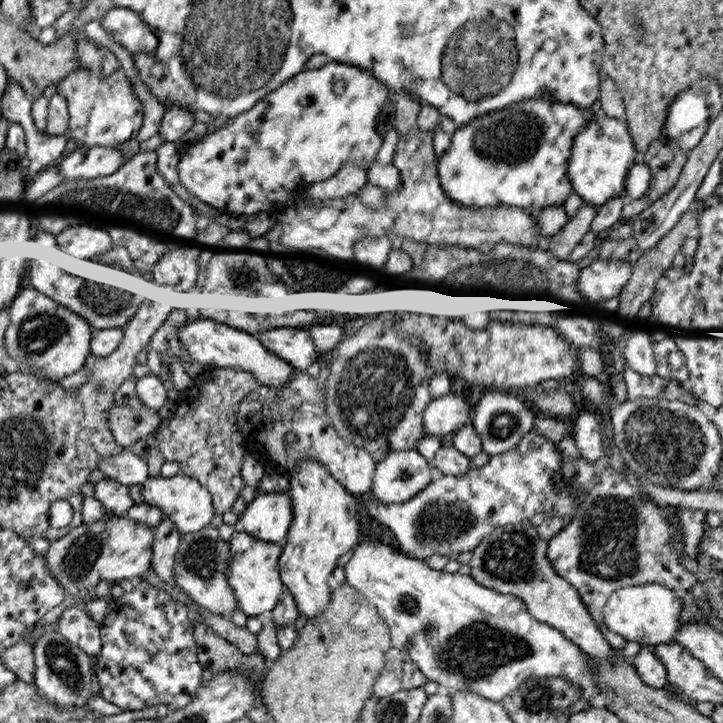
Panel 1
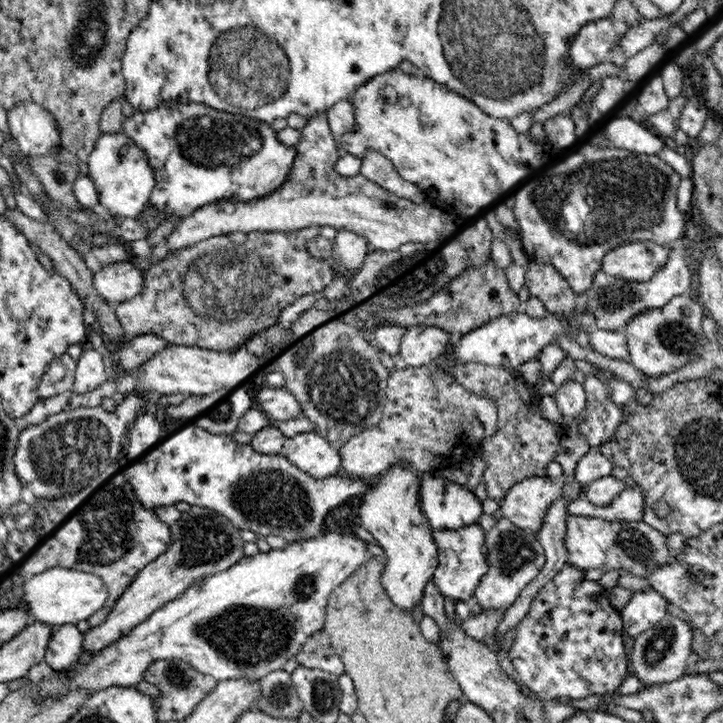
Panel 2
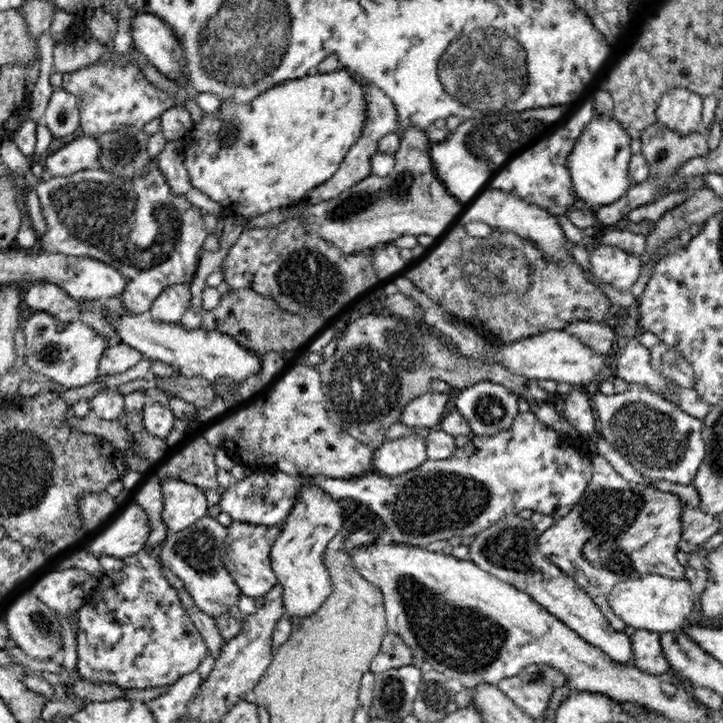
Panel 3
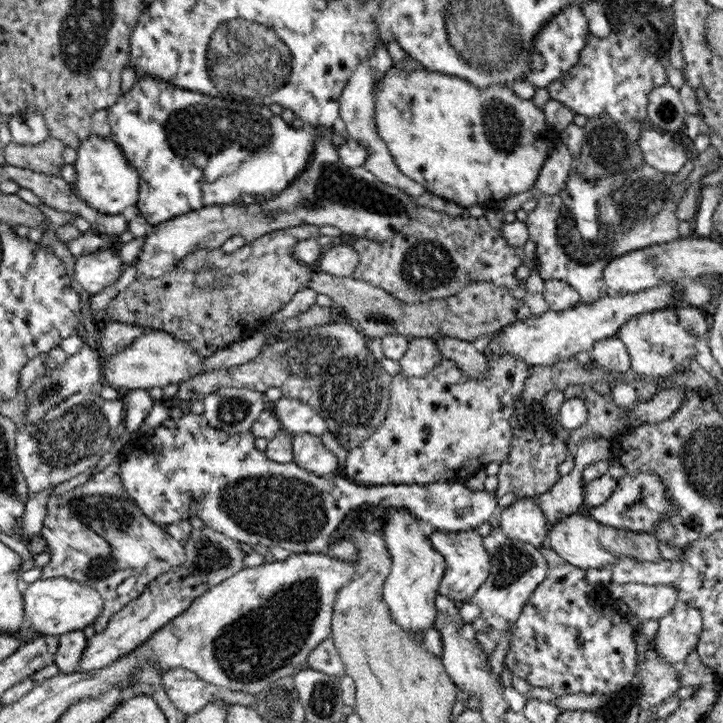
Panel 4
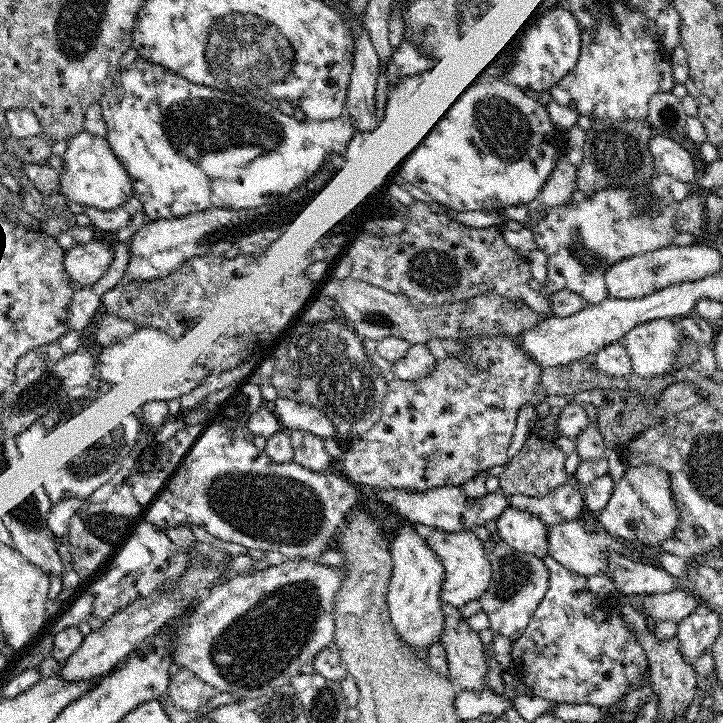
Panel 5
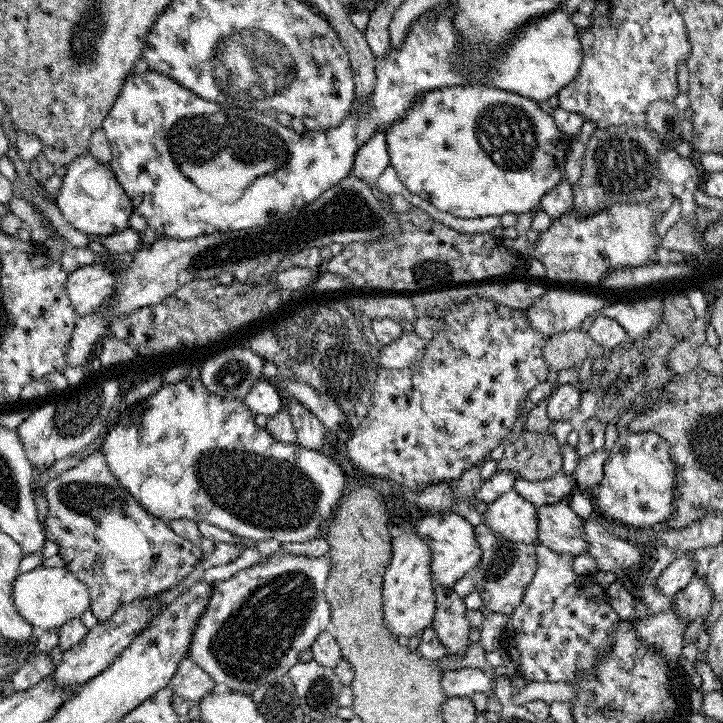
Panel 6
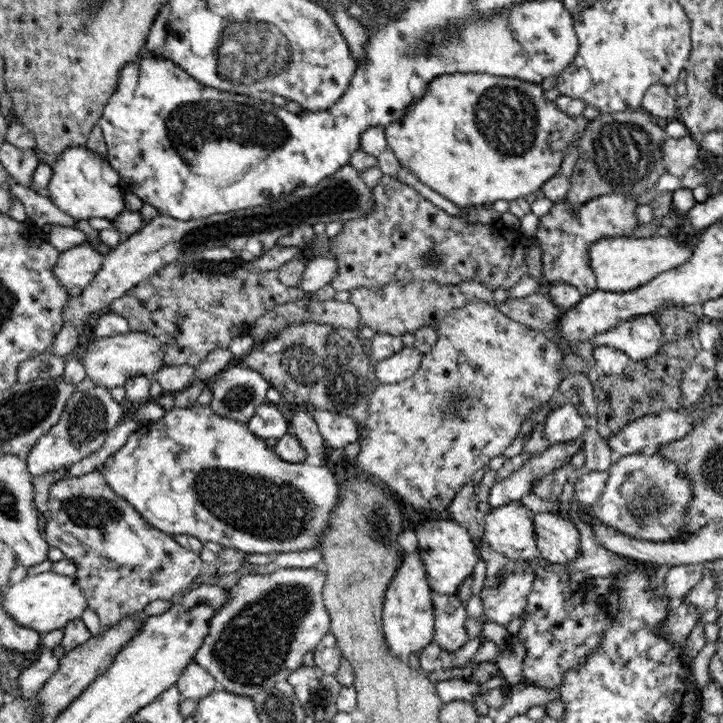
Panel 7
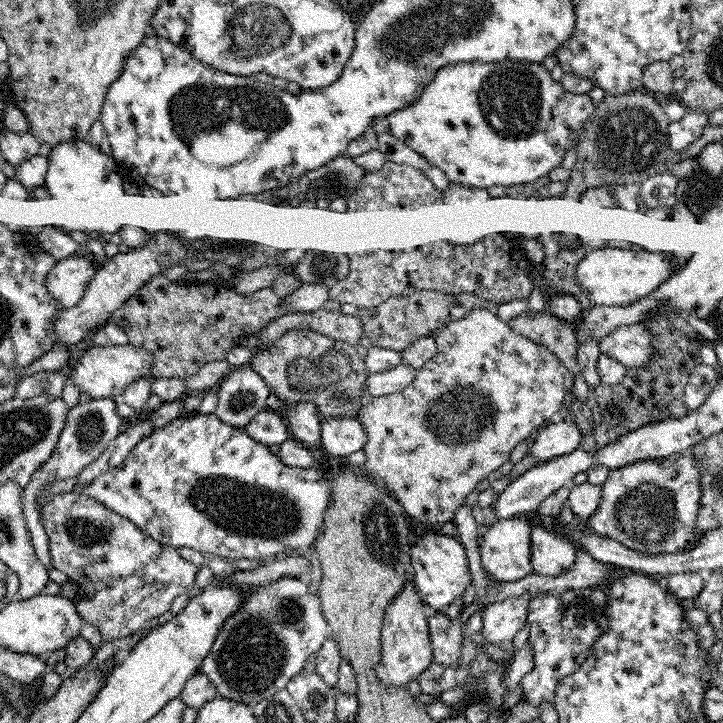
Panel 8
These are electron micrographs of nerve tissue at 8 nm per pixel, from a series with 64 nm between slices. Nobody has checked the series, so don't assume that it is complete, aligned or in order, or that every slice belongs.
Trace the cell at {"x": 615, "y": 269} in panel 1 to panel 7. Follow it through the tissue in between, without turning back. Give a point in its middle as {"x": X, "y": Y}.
{"x": 78, "y": 268}

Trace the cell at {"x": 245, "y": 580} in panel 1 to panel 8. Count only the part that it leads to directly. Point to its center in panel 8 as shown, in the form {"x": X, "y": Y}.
{"x": 442, "y": 570}

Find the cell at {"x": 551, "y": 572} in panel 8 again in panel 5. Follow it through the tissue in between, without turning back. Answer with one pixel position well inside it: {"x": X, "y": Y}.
{"x": 587, "y": 555}

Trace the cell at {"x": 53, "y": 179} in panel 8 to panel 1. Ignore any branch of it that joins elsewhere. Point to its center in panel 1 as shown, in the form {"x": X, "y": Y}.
{"x": 600, "y": 154}

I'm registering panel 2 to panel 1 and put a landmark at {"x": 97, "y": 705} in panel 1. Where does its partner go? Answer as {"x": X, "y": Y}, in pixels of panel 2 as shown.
{"x": 623, "y": 694}

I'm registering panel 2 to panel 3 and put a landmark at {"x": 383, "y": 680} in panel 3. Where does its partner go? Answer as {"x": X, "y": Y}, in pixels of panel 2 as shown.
{"x": 329, "y": 680}

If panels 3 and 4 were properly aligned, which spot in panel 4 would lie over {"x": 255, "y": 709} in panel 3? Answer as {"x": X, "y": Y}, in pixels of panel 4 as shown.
{"x": 461, "y": 715}

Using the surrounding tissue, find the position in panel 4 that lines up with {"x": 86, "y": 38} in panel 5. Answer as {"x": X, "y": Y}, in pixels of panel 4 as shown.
{"x": 91, "y": 45}

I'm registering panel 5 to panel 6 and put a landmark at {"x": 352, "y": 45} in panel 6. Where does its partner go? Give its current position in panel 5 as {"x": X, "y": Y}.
{"x": 350, "y": 30}

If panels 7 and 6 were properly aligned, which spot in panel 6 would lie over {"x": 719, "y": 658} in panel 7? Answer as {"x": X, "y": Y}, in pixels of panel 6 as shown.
{"x": 719, "y": 655}

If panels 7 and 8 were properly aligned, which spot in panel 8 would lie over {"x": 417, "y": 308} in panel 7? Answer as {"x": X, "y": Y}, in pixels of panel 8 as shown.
{"x": 416, "y": 322}

